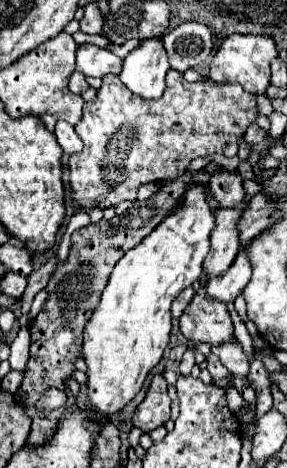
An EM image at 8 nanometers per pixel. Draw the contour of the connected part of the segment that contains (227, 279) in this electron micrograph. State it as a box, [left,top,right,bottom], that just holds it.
[207,245,251,303]

